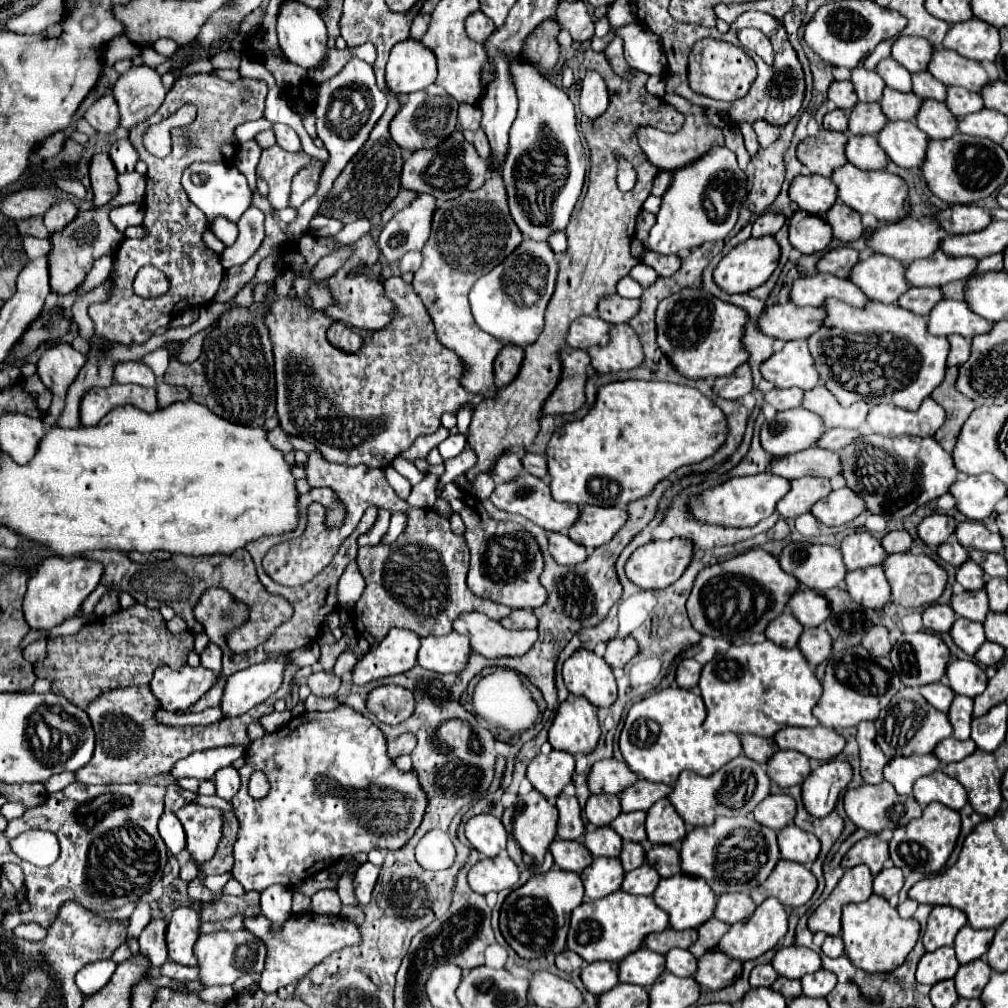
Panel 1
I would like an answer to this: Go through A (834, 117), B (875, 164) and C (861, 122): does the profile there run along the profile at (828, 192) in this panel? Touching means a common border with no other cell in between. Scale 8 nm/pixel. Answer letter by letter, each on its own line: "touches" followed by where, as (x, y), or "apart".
A: apart
B: apart
C: apart

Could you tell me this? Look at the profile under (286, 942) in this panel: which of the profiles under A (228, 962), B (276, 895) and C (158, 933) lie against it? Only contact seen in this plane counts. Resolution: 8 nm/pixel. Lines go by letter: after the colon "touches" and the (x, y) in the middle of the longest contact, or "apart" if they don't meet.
A: touches (265, 945)
B: touches (271, 922)
C: apart

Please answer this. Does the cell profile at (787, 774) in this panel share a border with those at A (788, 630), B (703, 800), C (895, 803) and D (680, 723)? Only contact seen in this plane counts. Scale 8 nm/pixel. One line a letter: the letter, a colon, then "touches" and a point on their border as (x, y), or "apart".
A: apart
B: touches (767, 774)
C: apart
D: apart

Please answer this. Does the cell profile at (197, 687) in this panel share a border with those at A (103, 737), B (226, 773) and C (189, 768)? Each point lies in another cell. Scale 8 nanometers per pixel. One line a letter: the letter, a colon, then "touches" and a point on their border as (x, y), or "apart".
A: touches (155, 696)
B: apart
C: apart

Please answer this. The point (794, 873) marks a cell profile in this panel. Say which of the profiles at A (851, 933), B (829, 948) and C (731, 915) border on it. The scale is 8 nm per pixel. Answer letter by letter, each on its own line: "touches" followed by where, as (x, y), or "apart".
A: apart
B: apart
C: touches (752, 899)

